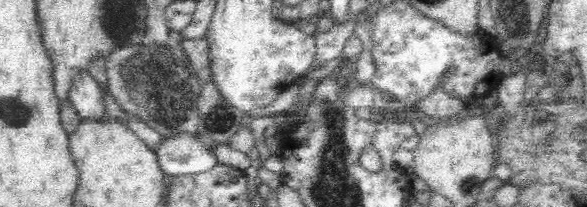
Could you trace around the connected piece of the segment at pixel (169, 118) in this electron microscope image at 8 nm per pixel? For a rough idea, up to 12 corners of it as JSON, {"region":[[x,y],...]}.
{"region":[[167,44],[104,56],[107,90],[161,136],[197,132],[202,82]]}

